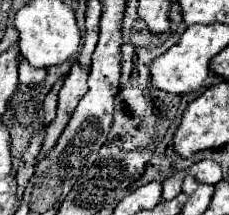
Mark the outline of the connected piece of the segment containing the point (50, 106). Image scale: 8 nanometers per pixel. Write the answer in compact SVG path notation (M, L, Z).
M61 77L61 79L51 87L51 91L49 91L47 97L45 97L45 125L49 125L49 123L55 119L57 95L59 95L59 89L63 87L63 83L65 83L65 77Z

